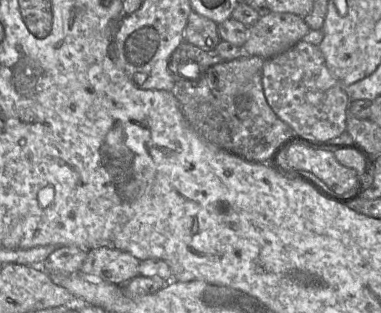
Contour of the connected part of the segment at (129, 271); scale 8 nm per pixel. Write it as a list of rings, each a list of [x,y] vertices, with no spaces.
[[[100,247],[87,252],[80,271],[112,284],[124,285],[139,275],[139,263],[140,260],[128,252]]]

